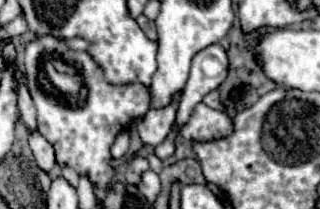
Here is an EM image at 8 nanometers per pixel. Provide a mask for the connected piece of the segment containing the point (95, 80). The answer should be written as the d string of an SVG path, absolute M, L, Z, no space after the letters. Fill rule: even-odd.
M53 35L37 37L31 43L27 43L25 53L27 55L25 55L23 75L25 75L27 87L31 91L33 103L37 107L39 133L53 145L57 163L75 169L79 173L79 177L87 175L89 181L93 183L93 187L107 189L115 179L115 171L109 165L111 145L115 143L115 137L123 129L127 129L135 119L139 119L147 113L147 109L149 109L147 87L143 87L141 83L127 83L127 85L107 83L103 79L103 69L93 61L93 57L87 51L73 51L67 45L67 41L61 39L61 37L53 37ZM47 53L59 53L67 63L73 63L75 67L83 69L83 81L85 81L85 87L87 87L85 105L69 107L69 105L61 103L59 99L55 99L53 95L45 95L39 89L39 83L37 83L37 73L39 73L39 67L41 67L39 57L47 55Z

